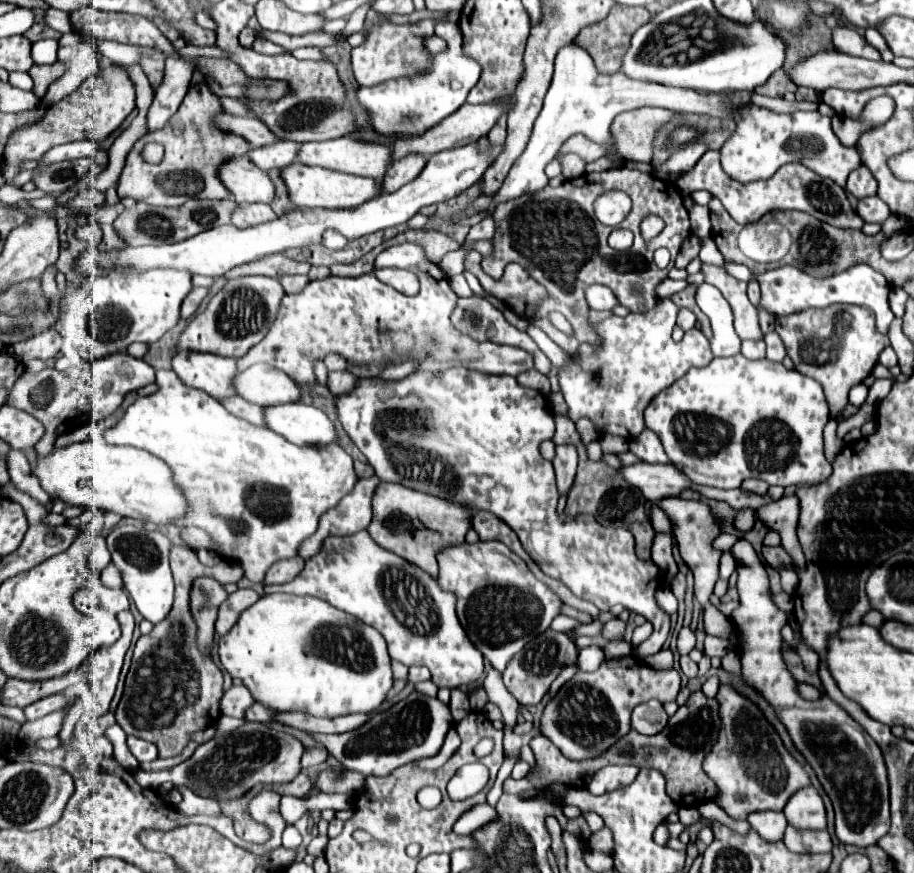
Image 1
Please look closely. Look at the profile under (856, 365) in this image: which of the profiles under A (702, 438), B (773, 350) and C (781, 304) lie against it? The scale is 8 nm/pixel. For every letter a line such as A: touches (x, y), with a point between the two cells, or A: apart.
A: touches (820, 384)
B: touches (782, 342)
C: touches (841, 303)

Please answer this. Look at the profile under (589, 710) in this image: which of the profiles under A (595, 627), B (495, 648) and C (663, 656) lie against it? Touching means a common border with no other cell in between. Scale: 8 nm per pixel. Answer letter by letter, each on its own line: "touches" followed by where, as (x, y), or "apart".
A: apart
B: apart
C: touches (655, 669)

